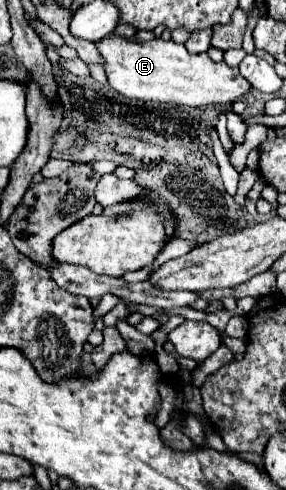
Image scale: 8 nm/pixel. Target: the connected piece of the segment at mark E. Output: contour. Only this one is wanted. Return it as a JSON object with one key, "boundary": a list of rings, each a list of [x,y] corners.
{"boundary":[[[108,35],[102,41],[96,43],[98,51],[106,59],[106,75],[110,79],[110,87],[124,97],[130,99],[142,99],[142,101],[156,101],[156,103],[172,103],[172,105],[186,105],[186,107],[204,107],[204,105],[228,105],[238,99],[242,99],[252,85],[240,75],[238,69],[228,67],[224,61],[214,63],[206,53],[190,55],[184,45],[178,45],[174,41],[164,39],[152,39],[152,41],[136,41],[126,37],[114,37]]]}

